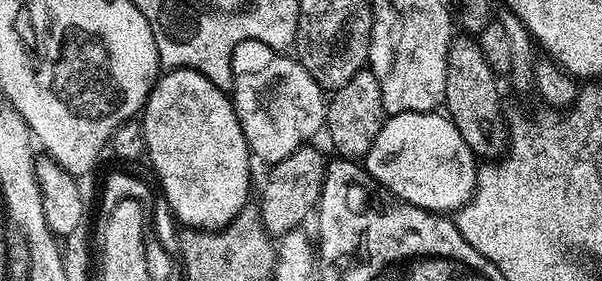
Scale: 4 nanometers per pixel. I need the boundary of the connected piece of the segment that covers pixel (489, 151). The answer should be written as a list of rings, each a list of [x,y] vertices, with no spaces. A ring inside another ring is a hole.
[[[472,35],[453,36],[448,48],[444,105],[462,139],[466,139],[472,152],[480,159],[499,158],[505,152],[510,136],[509,126],[506,121],[504,125],[504,117],[500,114],[500,93],[496,90],[496,81],[497,74],[493,73],[490,63],[486,63],[479,40]]]

